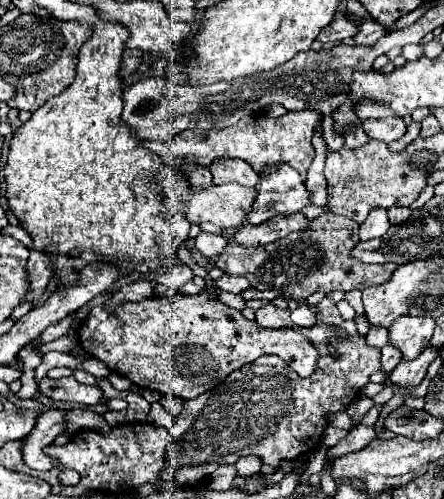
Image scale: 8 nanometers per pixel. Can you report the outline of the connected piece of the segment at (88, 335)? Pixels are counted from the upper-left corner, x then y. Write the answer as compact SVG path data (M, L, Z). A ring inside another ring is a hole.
M202 288L200 294L194 296L170 294L152 296L142 302L126 302L116 310L114 316L110 316L102 306L92 308L88 318L78 328L78 344L86 354L102 360L114 374L126 376L138 388L156 390L162 394L178 396L182 400L190 400L202 392L208 392L210 388L216 388L222 384L222 380L226 380L230 372L254 362L264 354L280 356L302 378L316 370L318 360L316 348L300 332L290 328L262 328L256 320L246 320L240 310L234 310L216 300L208 288Z

